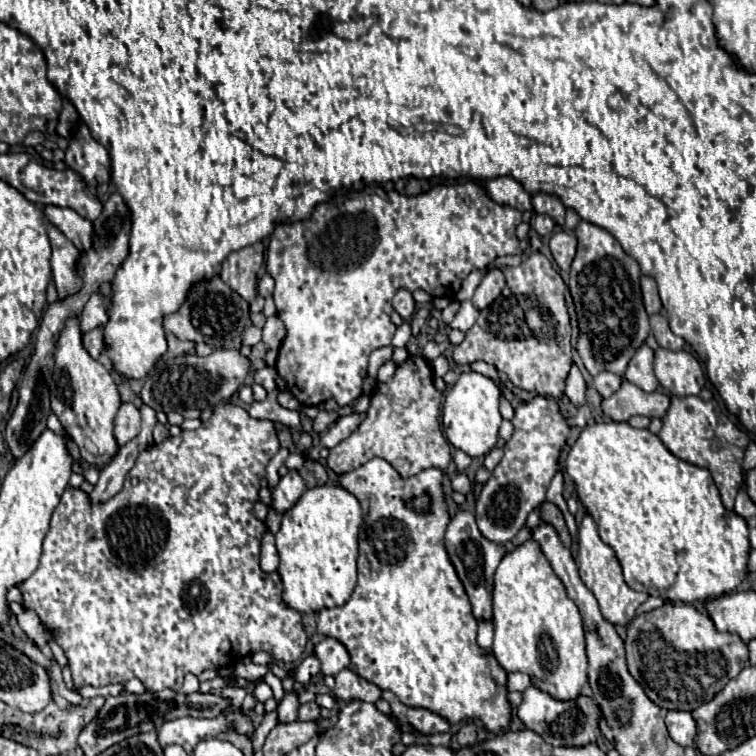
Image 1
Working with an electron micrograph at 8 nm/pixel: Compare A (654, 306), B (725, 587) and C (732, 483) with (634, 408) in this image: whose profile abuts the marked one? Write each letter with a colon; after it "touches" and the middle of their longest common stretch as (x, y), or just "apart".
A: apart
B: touches (619, 421)
C: touches (667, 409)

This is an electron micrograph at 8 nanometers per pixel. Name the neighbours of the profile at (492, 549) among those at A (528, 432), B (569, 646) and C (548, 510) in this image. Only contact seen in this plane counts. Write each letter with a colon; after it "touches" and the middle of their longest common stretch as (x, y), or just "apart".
A: touches (483, 534)
B: touches (493, 584)
C: apart

